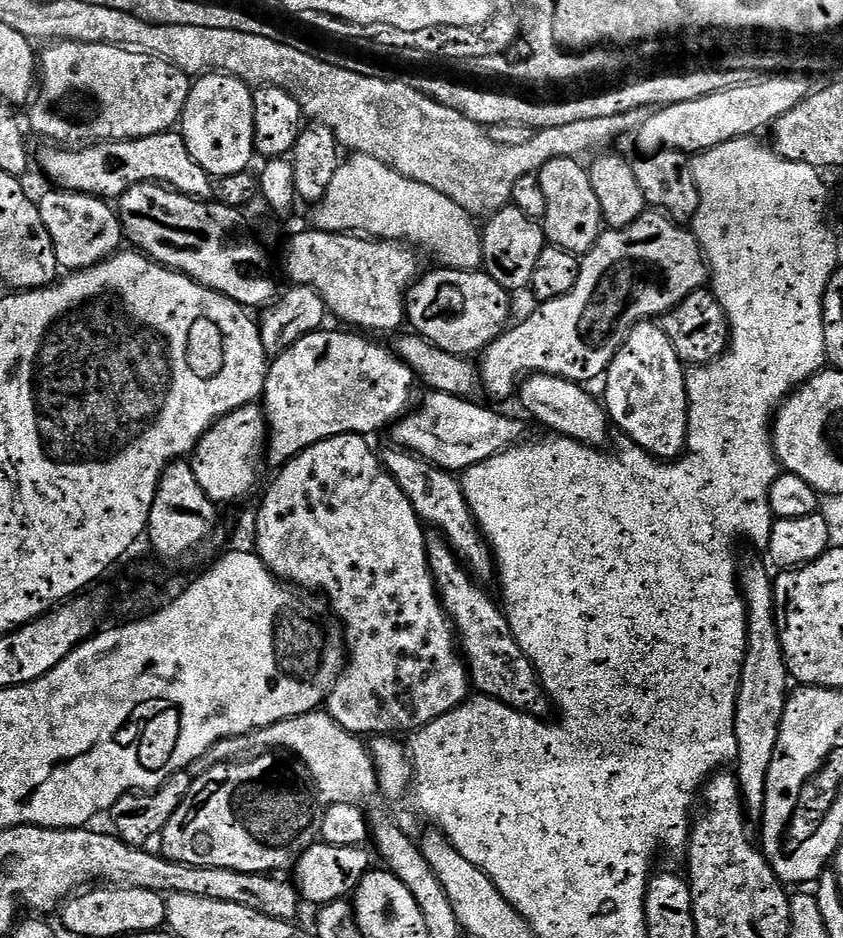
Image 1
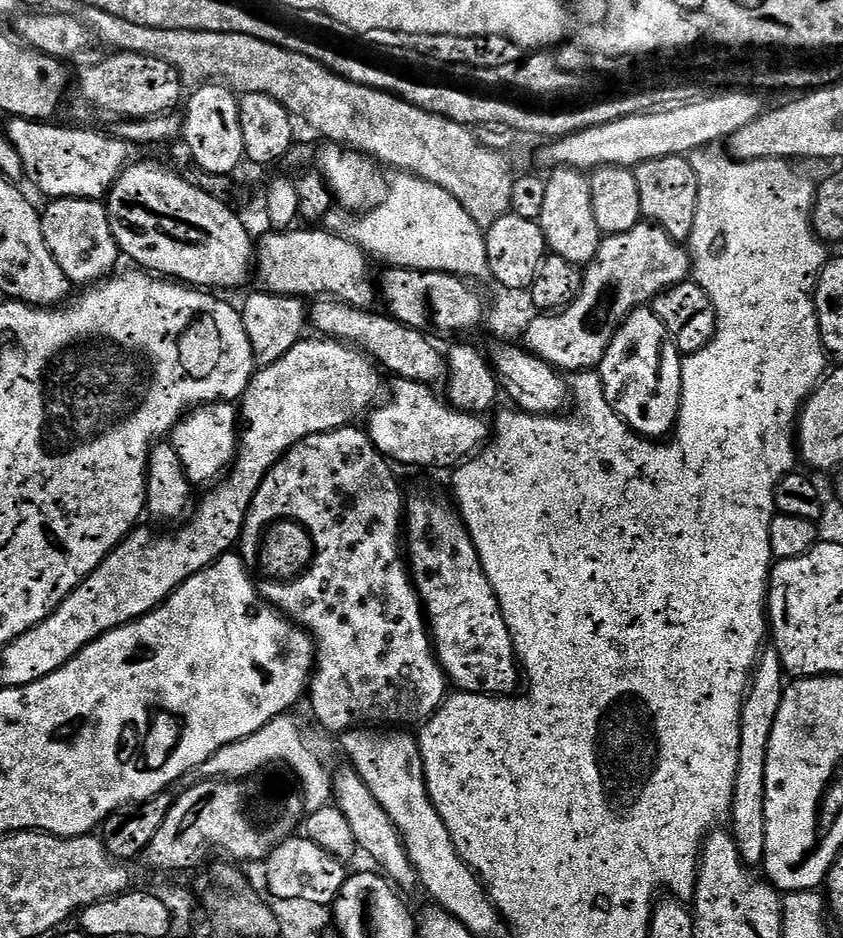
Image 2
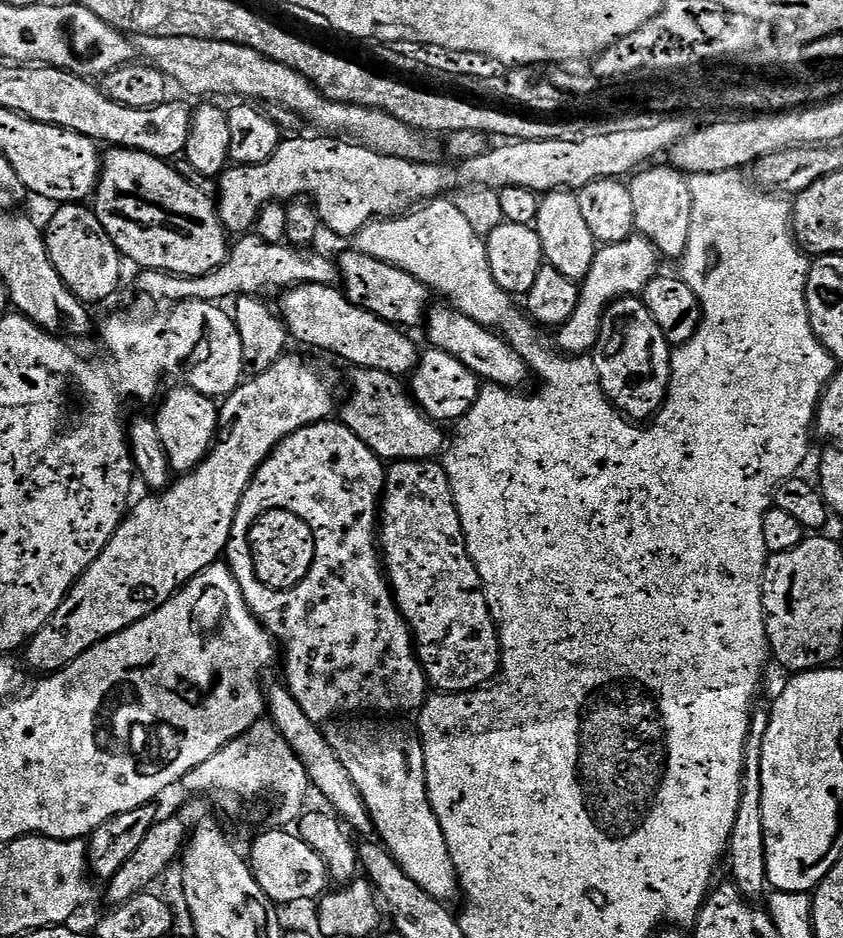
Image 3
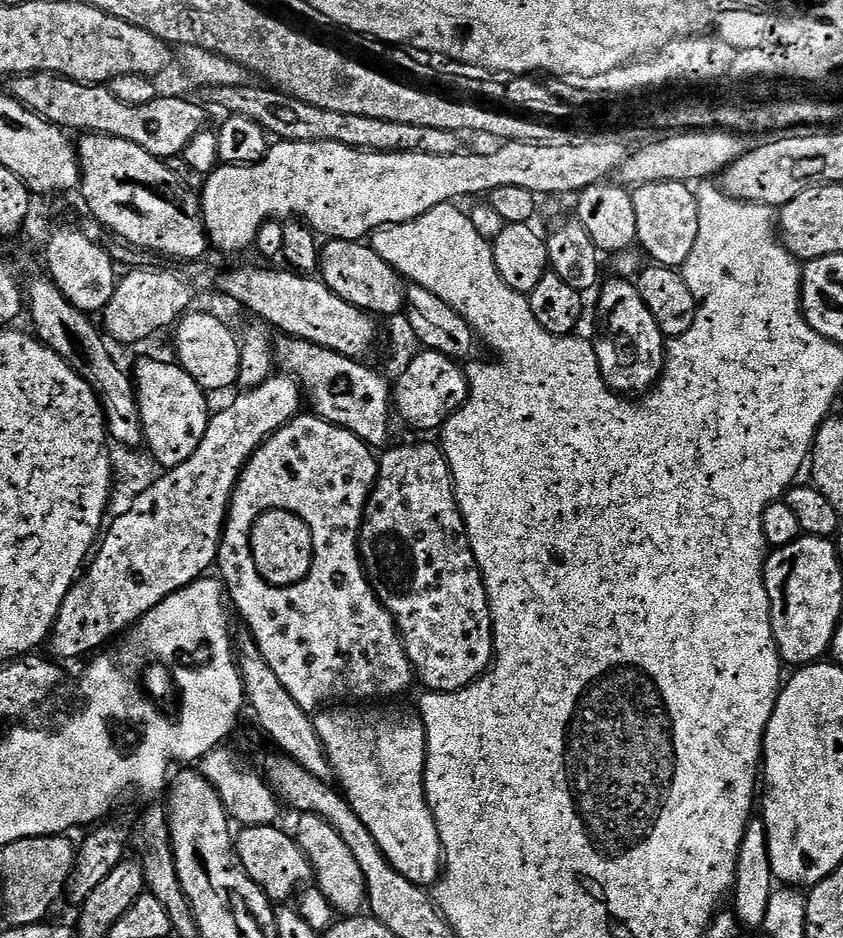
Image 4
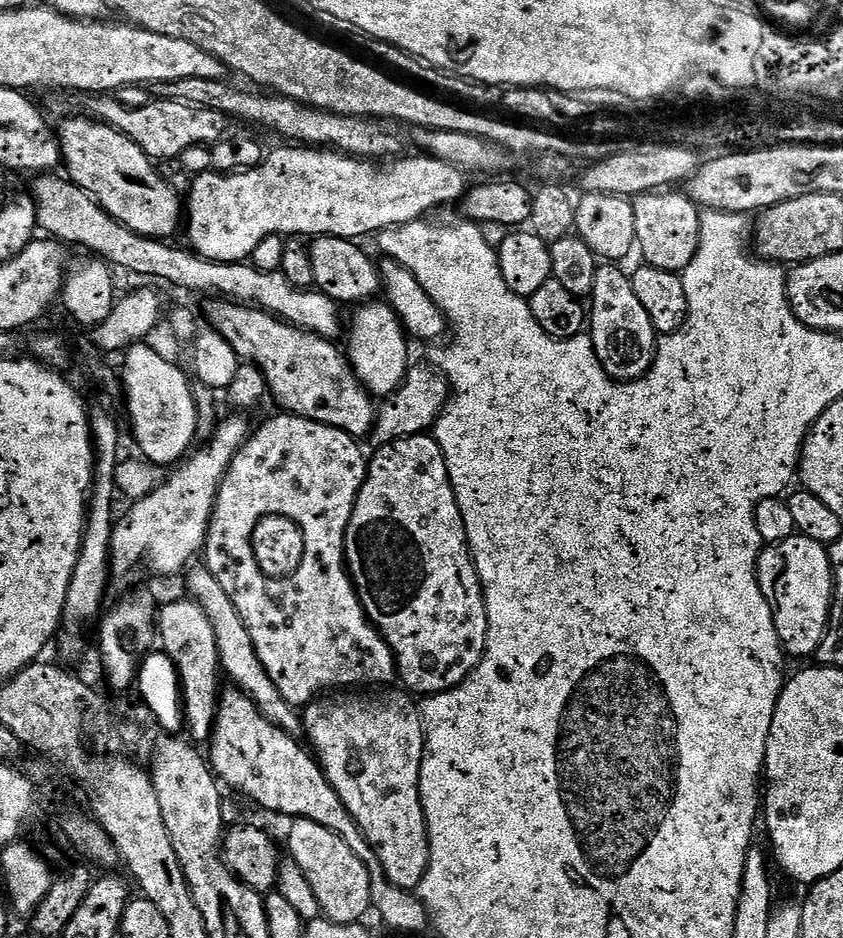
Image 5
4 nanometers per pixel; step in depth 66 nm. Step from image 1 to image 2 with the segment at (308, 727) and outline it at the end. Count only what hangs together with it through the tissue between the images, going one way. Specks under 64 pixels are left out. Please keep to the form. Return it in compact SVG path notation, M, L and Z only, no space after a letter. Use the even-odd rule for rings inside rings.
M288 714L276 717L245 739L220 748L206 763L200 765L199 773L206 778L247 779L272 764L290 764L306 787L314 787L315 803L327 805L334 792L333 777L330 778L317 754L306 744L299 726L292 718Z

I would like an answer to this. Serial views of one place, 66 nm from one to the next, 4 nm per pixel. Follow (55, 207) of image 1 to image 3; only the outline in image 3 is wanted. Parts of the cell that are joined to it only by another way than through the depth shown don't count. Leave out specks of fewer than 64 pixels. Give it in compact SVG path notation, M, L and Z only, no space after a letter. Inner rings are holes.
M83 203L62 204L48 220L48 228L43 229L46 250L50 254L50 262L54 262L54 270L62 274L62 282L70 286L70 290L85 305L100 304L108 300L120 288L120 251L110 242L110 234L102 230L102 222L98 222L95 211Z

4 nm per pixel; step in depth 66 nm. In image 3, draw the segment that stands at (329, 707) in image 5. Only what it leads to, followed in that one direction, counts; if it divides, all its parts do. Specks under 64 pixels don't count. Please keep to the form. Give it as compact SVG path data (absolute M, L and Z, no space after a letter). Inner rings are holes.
M360 718L356 729L348 736L338 751L342 758L342 766L350 770L350 778L354 786L362 794L368 807L375 829L381 832L381 839L392 857L400 863L400 869L426 894L436 900L451 901L451 896L458 892L458 875L456 861L448 848L447 836L440 825L440 819L434 814L432 803L428 797L428 763L424 757L424 741L415 731L407 732L396 724L379 724L376 718Z

